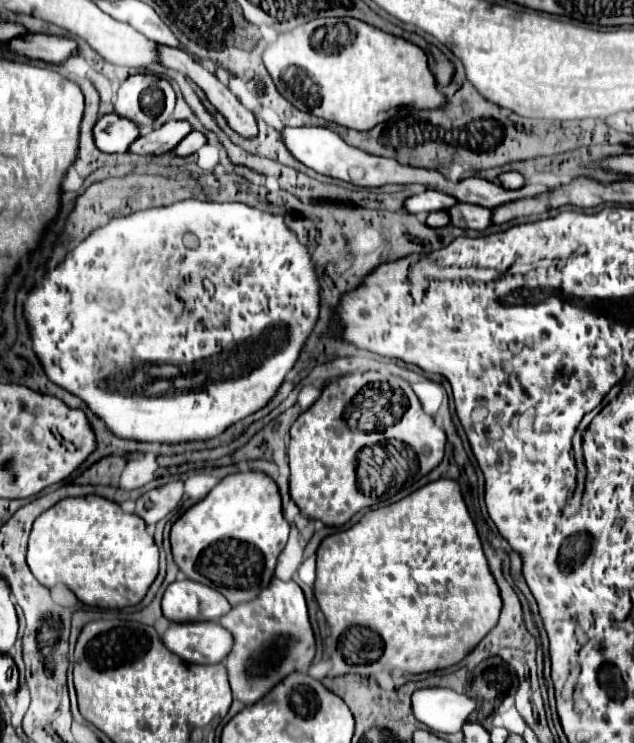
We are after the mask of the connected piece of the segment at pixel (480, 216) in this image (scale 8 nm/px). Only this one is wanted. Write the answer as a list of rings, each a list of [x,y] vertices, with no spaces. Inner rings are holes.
[[[454,205],[452,209],[448,209],[448,213],[452,215],[452,225],[460,227],[460,229],[474,229],[474,231],[484,231],[492,225],[492,211],[484,209],[484,207],[476,207],[476,205]]]

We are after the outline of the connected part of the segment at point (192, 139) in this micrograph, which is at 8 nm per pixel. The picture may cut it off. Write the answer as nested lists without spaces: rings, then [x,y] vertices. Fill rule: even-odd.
[[[192,131],[192,133],[188,133],[186,139],[182,139],[182,141],[176,145],[176,149],[174,149],[172,153],[186,157],[186,155],[190,155],[190,153],[196,153],[206,141],[208,141],[208,139],[206,139],[204,133],[200,133],[200,131]]]

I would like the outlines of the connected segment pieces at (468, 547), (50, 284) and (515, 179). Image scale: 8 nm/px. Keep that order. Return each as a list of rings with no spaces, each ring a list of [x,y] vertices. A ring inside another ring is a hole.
[[[438,479],[432,481],[428,485],[424,485],[422,489],[414,491],[412,495],[404,497],[399,501],[388,506],[383,506],[376,511],[368,511],[356,525],[352,525],[346,531],[338,531],[334,535],[328,535],[320,547],[318,547],[318,557],[316,557],[318,569],[316,569],[316,585],[314,585],[314,597],[320,605],[320,611],[324,613],[328,625],[330,625],[330,639],[336,645],[336,651],[332,653],[332,671],[328,675],[344,675],[344,673],[360,673],[360,675],[372,675],[380,669],[402,669],[408,671],[412,675],[418,673],[428,673],[428,671],[436,671],[436,669],[444,669],[450,667],[458,661],[462,661],[466,657],[466,653],[470,653],[480,641],[482,637],[496,625],[500,609],[502,609],[502,599],[500,599],[500,591],[498,585],[490,573],[488,561],[484,557],[482,551],[482,543],[476,531],[476,525],[468,513],[468,507],[462,499],[460,493],[460,485],[454,479]],[[350,629],[358,629],[358,637],[350,639],[348,631]]]
[[[189,199],[168,207],[138,211],[125,217],[114,218],[104,227],[84,237],[56,267],[40,275],[36,287],[24,301],[24,319],[30,329],[32,351],[38,357],[46,377],[82,399],[88,409],[116,435],[126,441],[140,443],[188,443],[208,441],[224,433],[234,423],[260,411],[278,393],[290,369],[296,365],[316,321],[320,315],[320,279],[316,263],[292,229],[286,227],[282,215],[266,213],[242,203],[214,203]],[[172,365],[172,377],[160,377],[160,367]]]
[[[516,171],[502,173],[502,175],[498,177],[498,181],[500,181],[500,185],[506,187],[506,189],[520,189],[520,187],[524,187],[524,177],[522,177],[520,173],[516,173]]]

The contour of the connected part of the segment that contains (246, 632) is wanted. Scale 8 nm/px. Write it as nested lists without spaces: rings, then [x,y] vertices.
[[[272,579],[272,583],[248,603],[240,603],[220,619],[234,637],[234,647],[224,659],[230,687],[238,701],[252,705],[260,701],[290,673],[306,671],[316,655],[316,637],[308,619],[304,593],[294,581]]]

